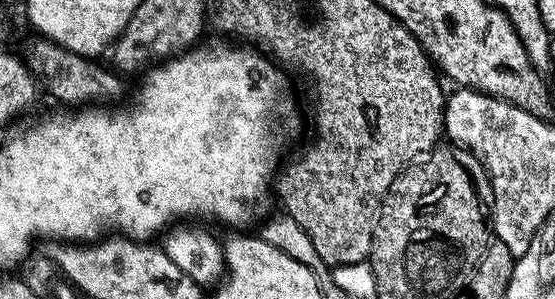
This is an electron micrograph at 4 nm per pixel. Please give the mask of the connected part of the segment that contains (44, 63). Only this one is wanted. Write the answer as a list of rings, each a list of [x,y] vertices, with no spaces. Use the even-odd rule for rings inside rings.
[[[36,36],[33,39],[33,42],[22,51],[24,65],[43,89],[45,86],[58,101],[68,105],[65,107],[80,108],[85,104],[112,104],[112,101],[123,92],[123,84],[115,78],[117,75],[111,69],[103,70],[94,63],[97,61],[70,52],[65,46],[57,46],[46,37]]]

